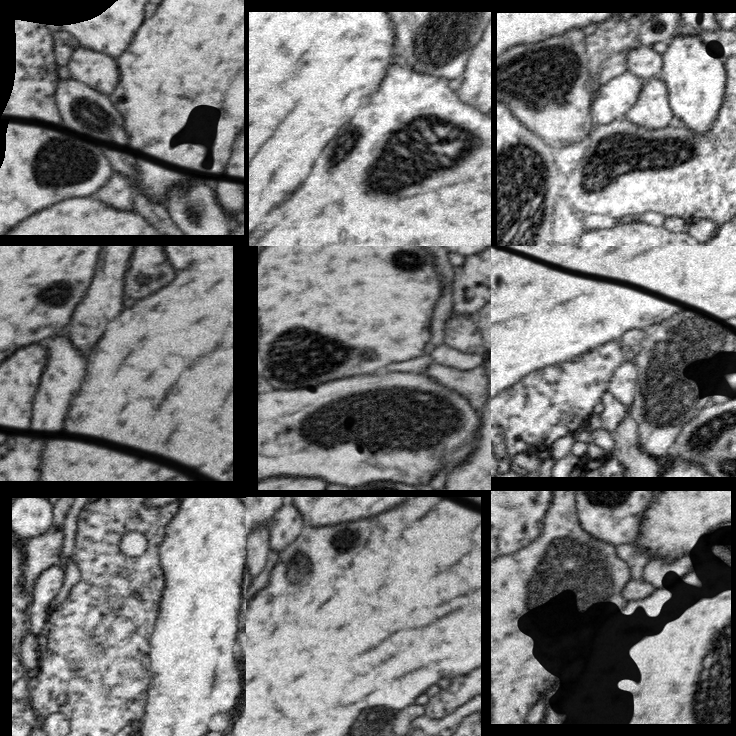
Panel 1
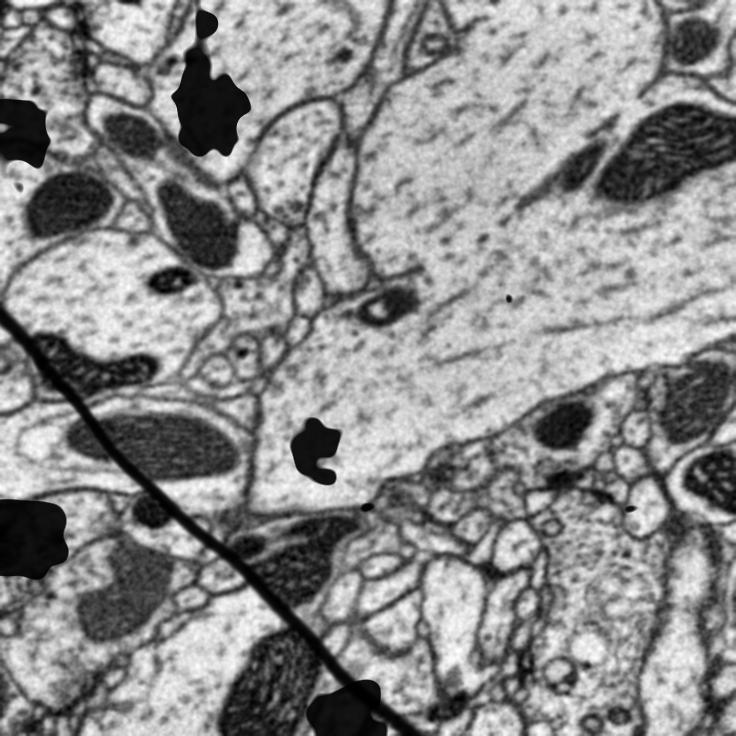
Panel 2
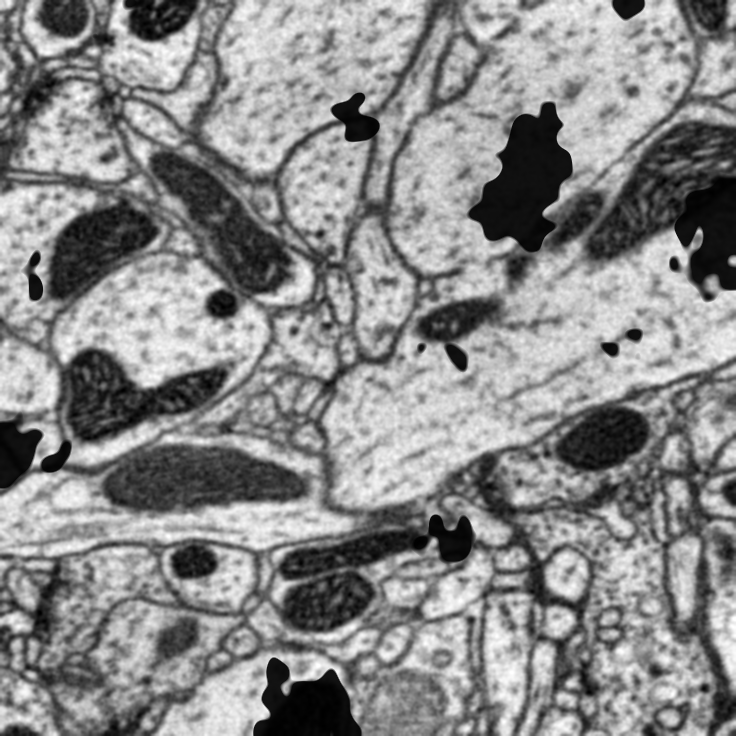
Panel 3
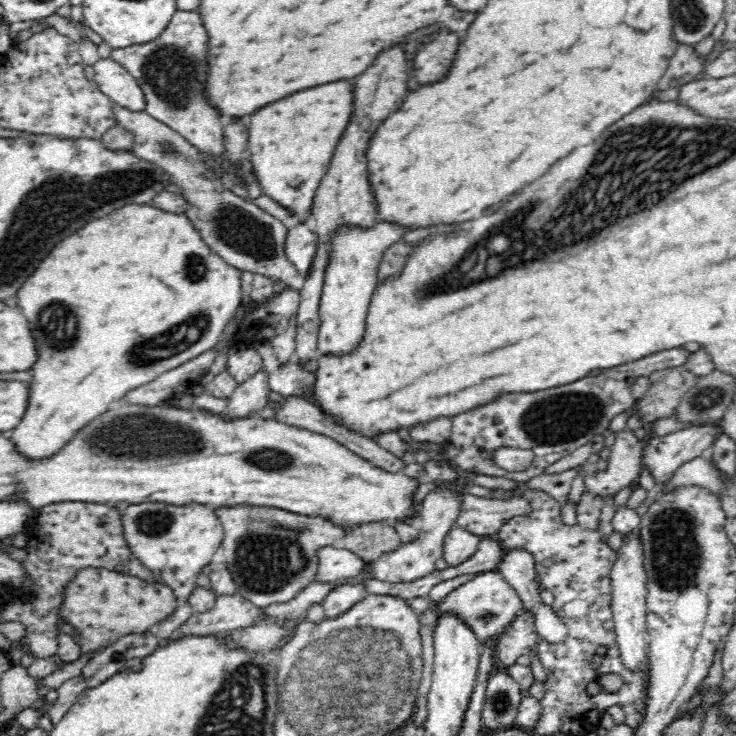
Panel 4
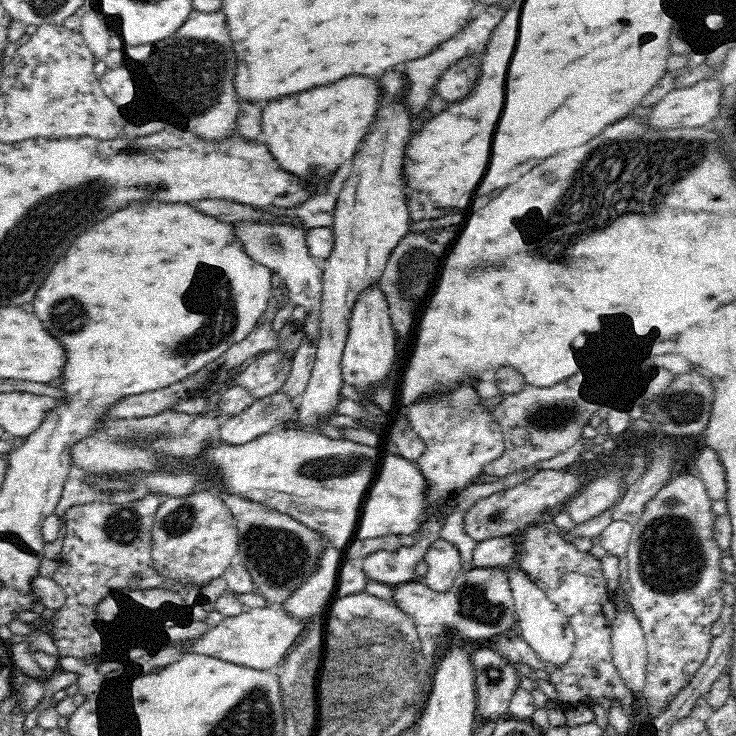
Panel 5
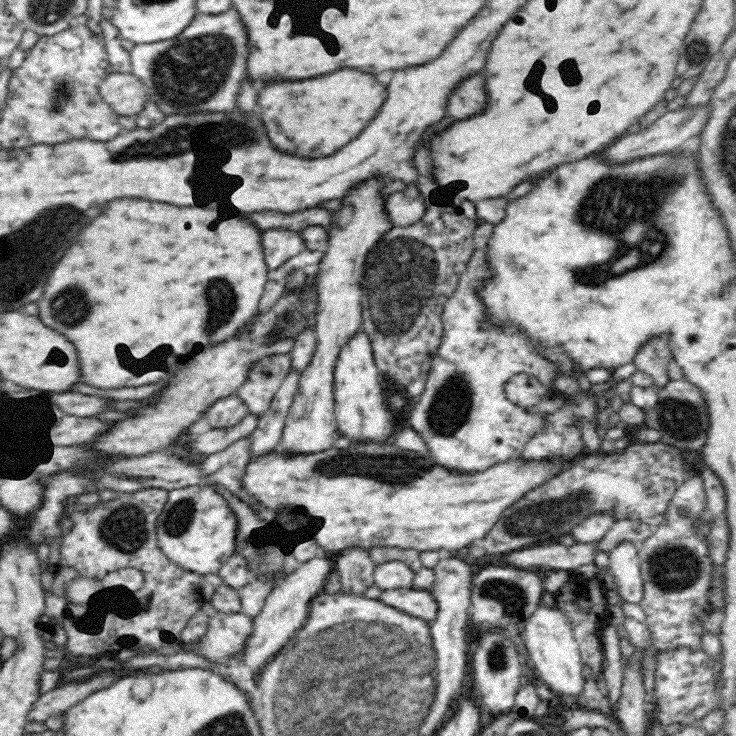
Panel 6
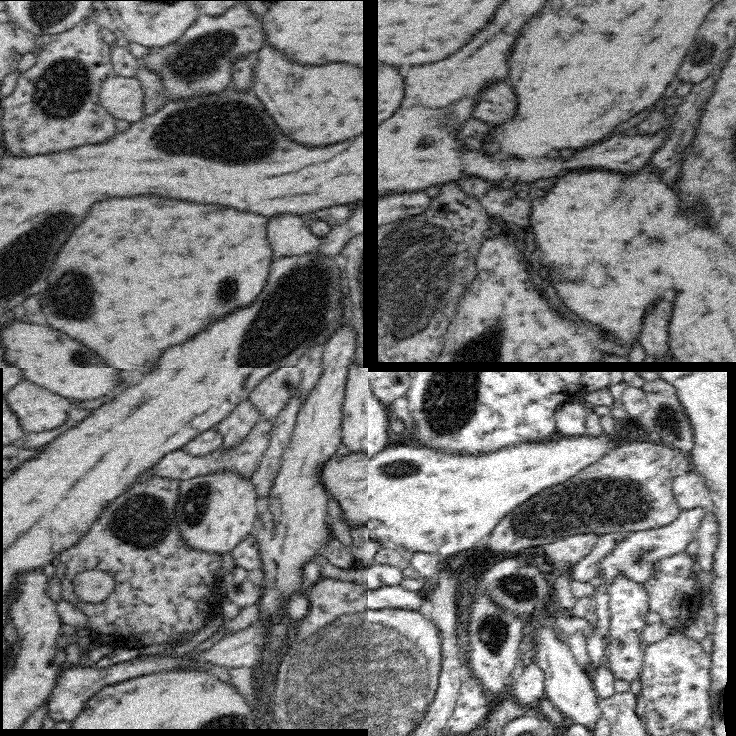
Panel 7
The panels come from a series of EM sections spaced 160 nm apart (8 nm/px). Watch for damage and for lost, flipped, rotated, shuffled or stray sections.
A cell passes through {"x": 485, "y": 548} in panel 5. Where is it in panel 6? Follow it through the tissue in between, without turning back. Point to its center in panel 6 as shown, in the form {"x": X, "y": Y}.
{"x": 553, "y": 556}

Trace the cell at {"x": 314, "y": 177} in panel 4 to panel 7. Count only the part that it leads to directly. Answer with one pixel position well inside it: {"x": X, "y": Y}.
{"x": 322, "y": 106}

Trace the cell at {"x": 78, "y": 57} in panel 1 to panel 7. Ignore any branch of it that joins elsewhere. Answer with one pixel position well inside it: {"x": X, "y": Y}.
{"x": 124, "y": 98}

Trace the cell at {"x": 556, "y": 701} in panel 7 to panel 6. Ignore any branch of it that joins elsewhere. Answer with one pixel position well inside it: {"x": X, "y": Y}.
{"x": 549, "y": 638}

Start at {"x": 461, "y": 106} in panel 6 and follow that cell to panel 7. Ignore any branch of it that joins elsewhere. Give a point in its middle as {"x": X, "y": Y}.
{"x": 499, "y": 106}

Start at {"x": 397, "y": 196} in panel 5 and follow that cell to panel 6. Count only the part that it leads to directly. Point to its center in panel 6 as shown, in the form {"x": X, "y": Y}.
{"x": 311, "y": 428}

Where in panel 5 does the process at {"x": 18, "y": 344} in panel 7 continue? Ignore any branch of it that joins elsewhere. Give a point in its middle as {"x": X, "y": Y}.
{"x": 10, "y": 343}

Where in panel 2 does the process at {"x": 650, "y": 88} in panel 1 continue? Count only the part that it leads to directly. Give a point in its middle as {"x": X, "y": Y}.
{"x": 393, "y": 631}

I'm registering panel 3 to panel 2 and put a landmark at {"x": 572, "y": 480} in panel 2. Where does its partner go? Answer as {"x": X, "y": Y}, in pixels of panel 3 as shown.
{"x": 612, "y": 493}

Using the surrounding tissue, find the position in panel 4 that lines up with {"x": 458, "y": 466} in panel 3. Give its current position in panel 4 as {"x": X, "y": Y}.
{"x": 410, "y": 438}

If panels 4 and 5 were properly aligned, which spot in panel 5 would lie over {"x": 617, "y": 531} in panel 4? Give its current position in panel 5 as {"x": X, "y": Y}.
{"x": 610, "y": 529}

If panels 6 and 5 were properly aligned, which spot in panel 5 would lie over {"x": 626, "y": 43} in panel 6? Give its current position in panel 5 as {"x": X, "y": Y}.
{"x": 617, "y": 36}

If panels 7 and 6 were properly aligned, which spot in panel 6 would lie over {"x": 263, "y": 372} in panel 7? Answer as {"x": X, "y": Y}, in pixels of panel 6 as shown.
{"x": 260, "y": 383}

